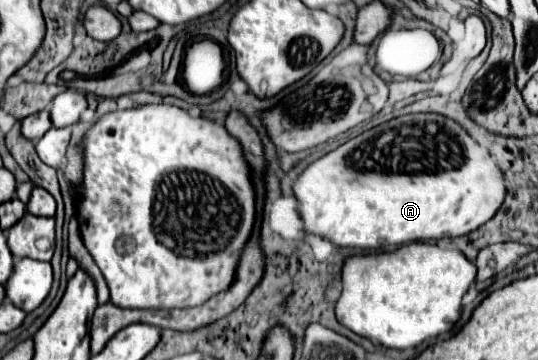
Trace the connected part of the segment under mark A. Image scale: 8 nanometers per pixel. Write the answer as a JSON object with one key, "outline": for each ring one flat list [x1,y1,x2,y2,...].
{"outline":[[407,114,407,116,399,116,393,118,381,126,375,126,363,134,359,134,357,138,349,140,347,144,339,146,337,150,325,154,323,158,315,160,313,164,309,164,293,182,291,186,293,196,299,202,297,214,303,222,303,232,305,236,321,236,327,238,333,246,339,248,361,248,361,250,375,250,375,248,387,248,387,246,403,246,409,242,427,242,427,240,439,240,439,238,455,238,455,236,465,236,471,234,473,230,477,230,479,226,483,226,487,220,491,220,495,216,495,212,499,210,499,206,503,204,505,198,505,180,501,170,497,168,495,160,485,152,485,148,481,148,457,122,439,116,439,114]]}

